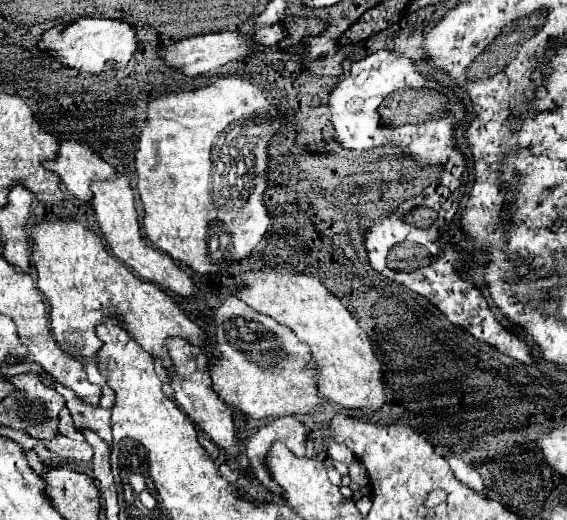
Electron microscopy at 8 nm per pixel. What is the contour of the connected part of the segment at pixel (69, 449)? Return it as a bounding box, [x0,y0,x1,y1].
[47,435,93,461]

